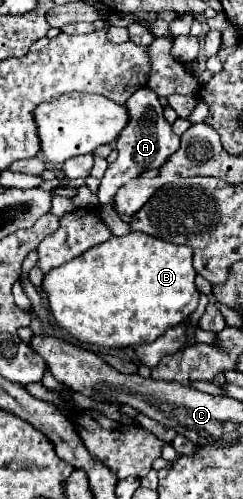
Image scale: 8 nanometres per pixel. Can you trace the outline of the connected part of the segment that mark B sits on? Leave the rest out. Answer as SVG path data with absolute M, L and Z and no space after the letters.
M146 233L110 237L78 259L52 269L44 277L44 291L56 325L80 343L96 347L134 347L150 343L166 329L182 323L198 305L192 249Z

